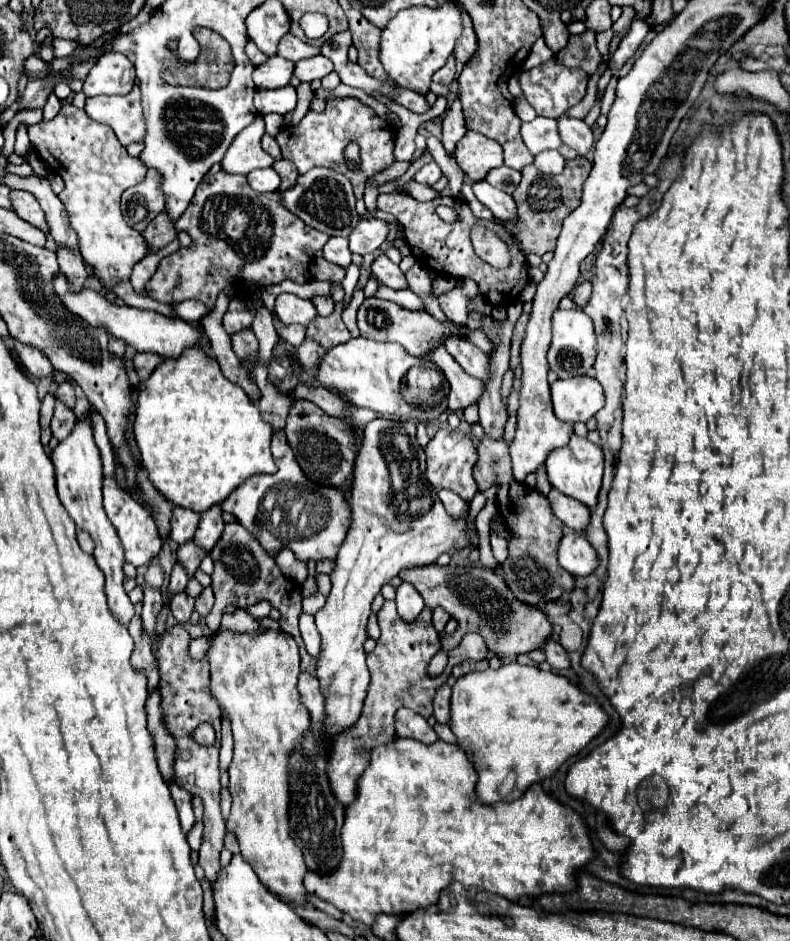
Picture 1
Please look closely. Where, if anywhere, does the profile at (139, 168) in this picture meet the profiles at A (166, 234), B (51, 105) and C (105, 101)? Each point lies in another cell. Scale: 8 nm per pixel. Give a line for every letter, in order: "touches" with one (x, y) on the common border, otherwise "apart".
A: touches (144, 242)
B: touches (56, 114)
C: touches (106, 125)

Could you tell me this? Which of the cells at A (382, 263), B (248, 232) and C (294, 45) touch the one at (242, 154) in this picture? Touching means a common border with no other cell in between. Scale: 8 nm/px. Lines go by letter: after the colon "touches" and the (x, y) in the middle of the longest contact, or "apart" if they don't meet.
A: apart
B: touches (234, 173)
C: apart

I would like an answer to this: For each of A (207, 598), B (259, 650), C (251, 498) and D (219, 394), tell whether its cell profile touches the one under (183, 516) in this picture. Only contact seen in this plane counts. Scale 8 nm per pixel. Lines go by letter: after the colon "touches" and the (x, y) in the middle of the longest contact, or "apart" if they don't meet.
A: apart
B: apart
C: apart
D: touches (188, 509)

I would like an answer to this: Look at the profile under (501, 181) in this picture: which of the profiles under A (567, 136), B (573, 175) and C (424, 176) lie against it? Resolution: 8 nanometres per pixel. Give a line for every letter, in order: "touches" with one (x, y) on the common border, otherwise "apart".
A: apart
B: touches (518, 184)
C: apart

